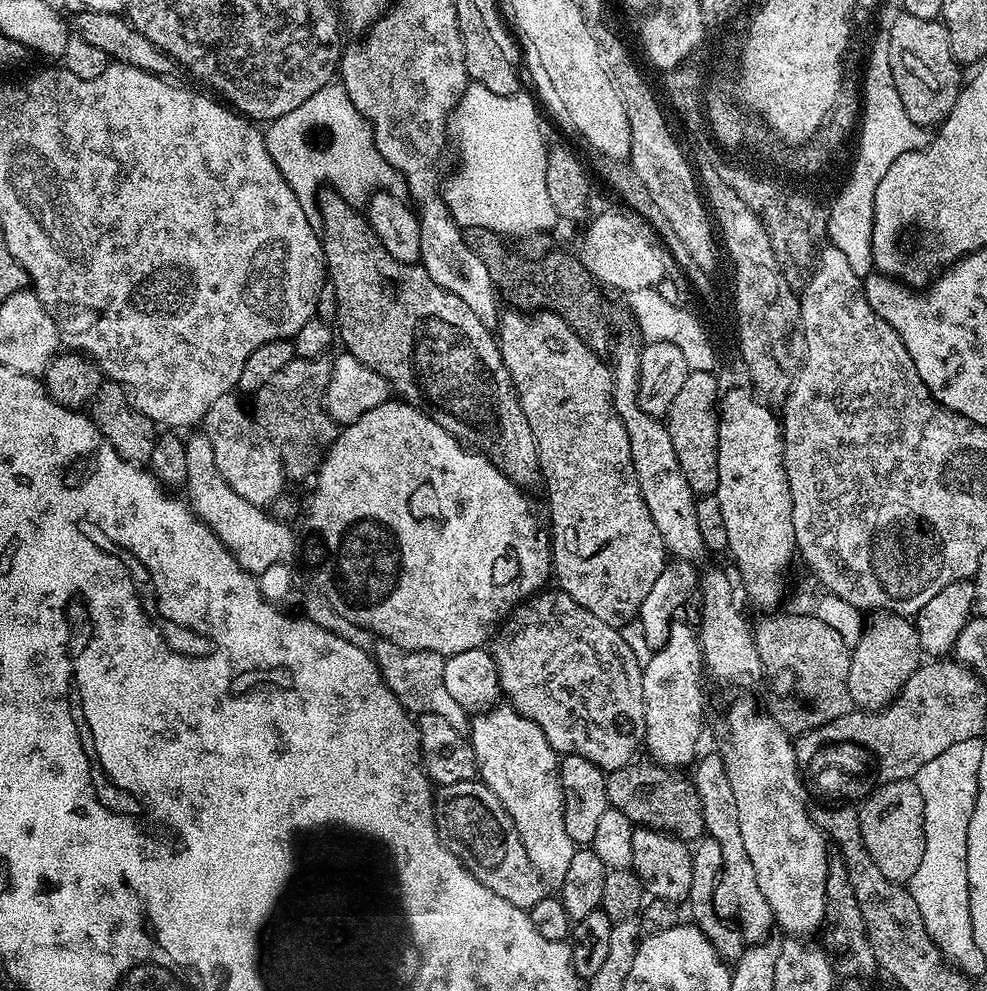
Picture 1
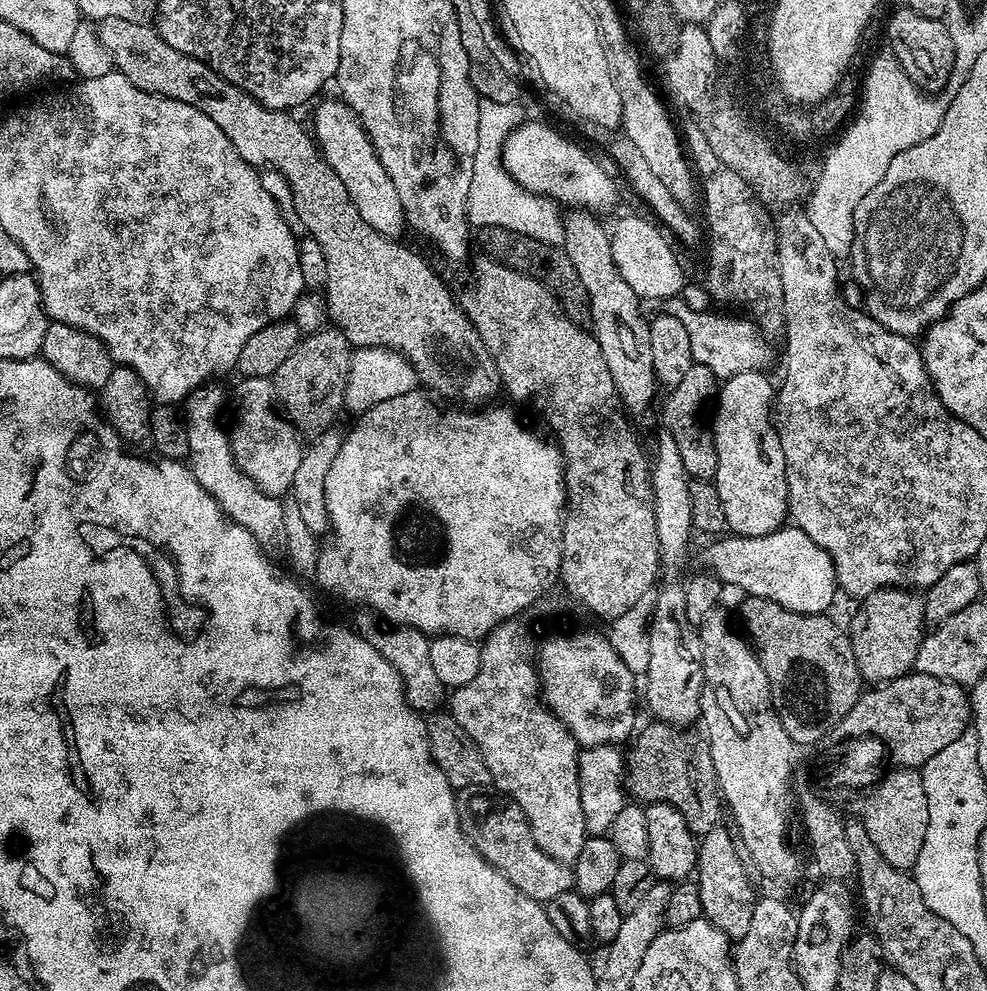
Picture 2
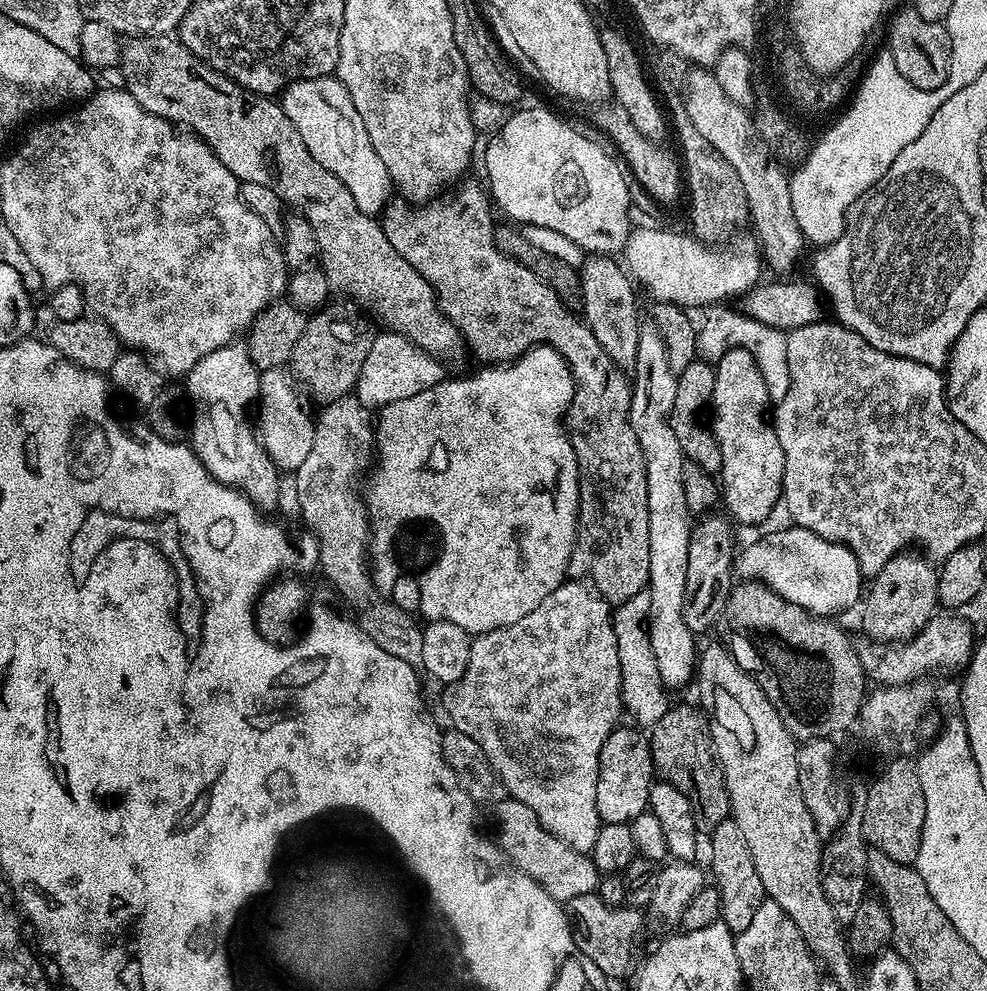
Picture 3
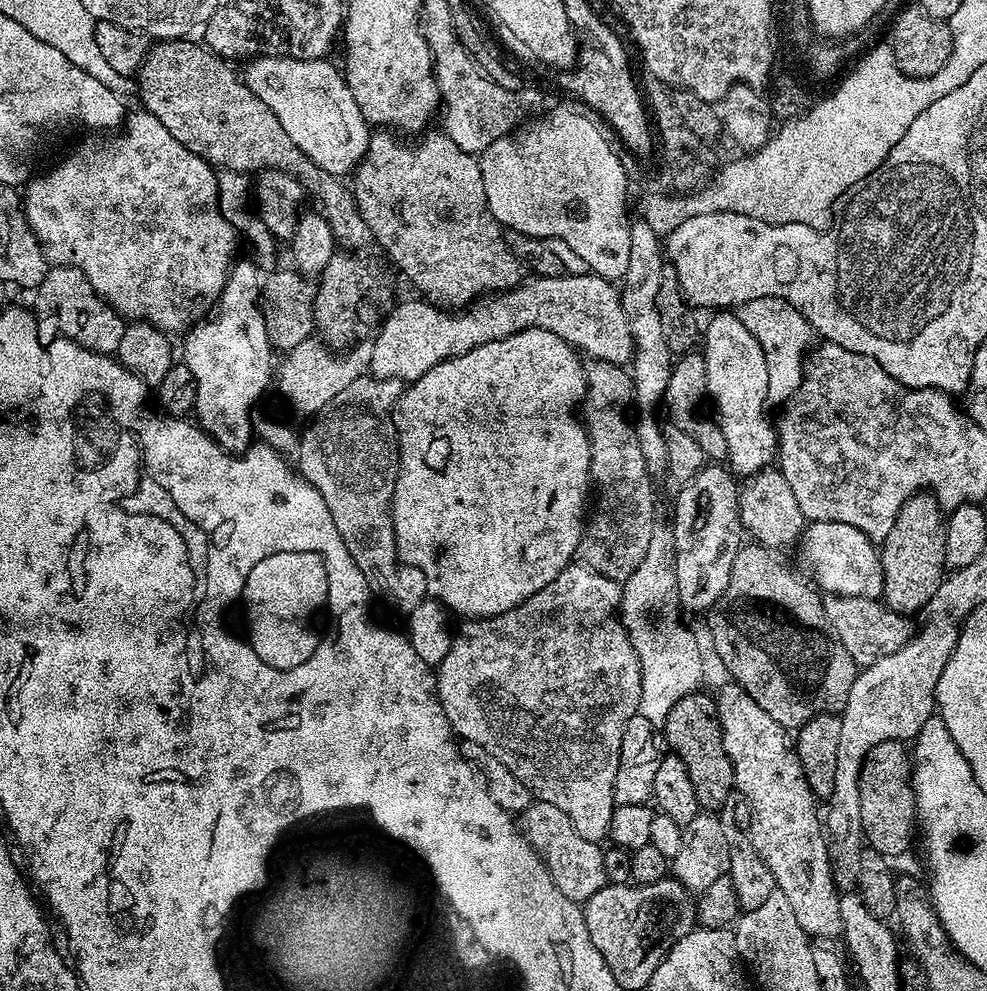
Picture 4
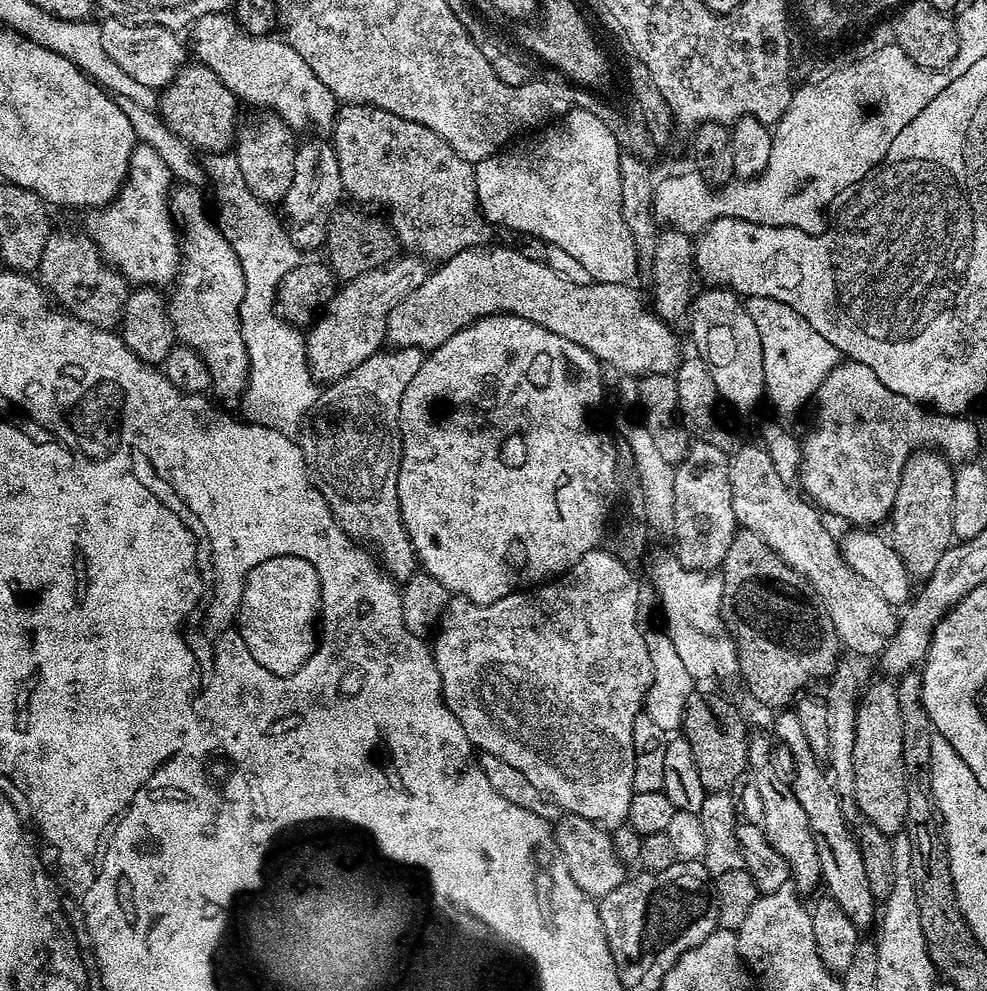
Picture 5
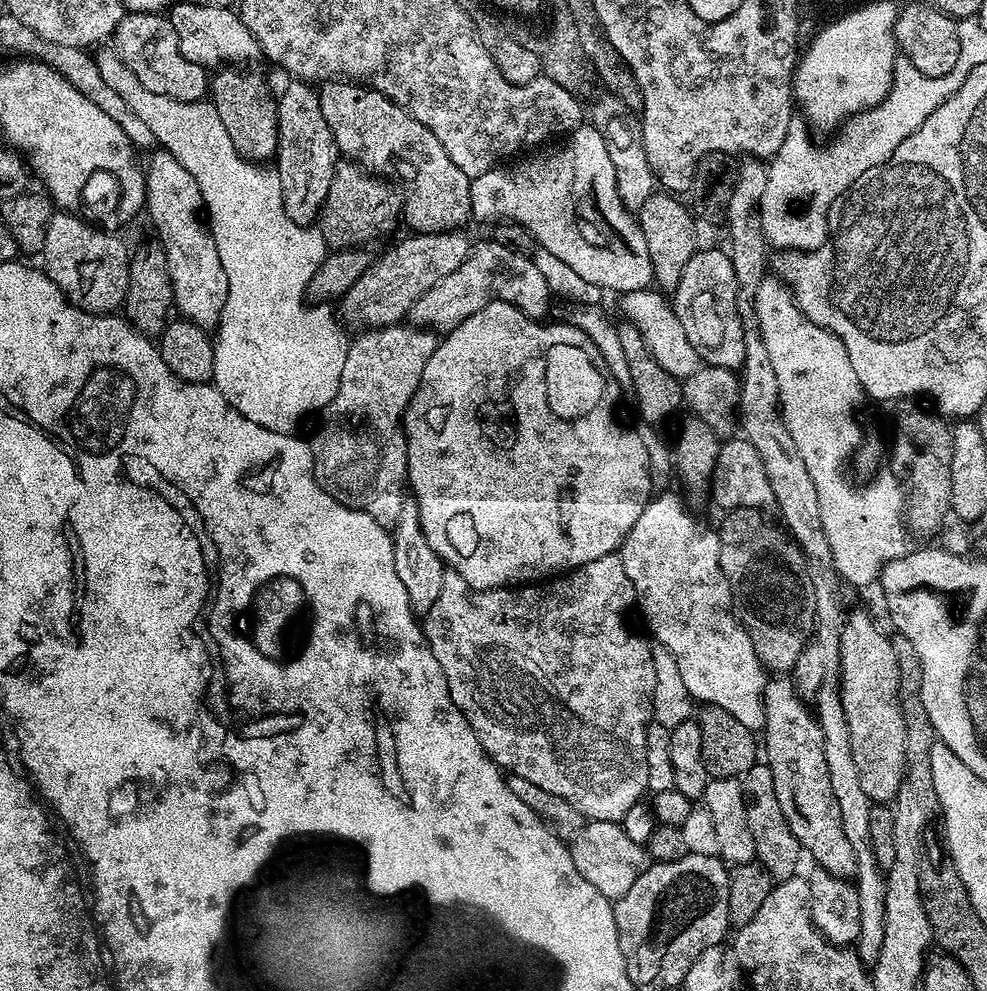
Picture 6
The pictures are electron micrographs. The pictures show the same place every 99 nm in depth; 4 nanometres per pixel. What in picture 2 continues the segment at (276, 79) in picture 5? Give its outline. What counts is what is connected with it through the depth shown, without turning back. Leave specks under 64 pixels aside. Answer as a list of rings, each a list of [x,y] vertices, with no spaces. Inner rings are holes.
[[[321,99],[315,105],[316,117],[313,118],[311,127],[314,129],[314,140],[319,147],[320,155],[332,167],[334,174],[342,178],[342,186],[346,186],[350,202],[354,202],[358,214],[362,214],[362,222],[374,226],[374,230],[378,230],[378,234],[383,236],[403,237],[403,232],[406,232],[406,221],[402,202],[394,190],[394,182],[390,182],[390,174],[386,174],[386,166],[382,166],[359,118],[343,99],[335,99]]]

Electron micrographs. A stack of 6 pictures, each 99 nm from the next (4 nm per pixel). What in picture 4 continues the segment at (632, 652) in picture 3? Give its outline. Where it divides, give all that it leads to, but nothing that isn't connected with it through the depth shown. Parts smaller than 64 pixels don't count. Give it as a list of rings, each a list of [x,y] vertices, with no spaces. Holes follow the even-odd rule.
[[[658,522],[651,532],[649,549],[646,557],[621,583],[620,611],[618,613],[620,623],[628,632],[630,642],[638,654],[638,662],[642,670],[642,692],[640,694],[639,716],[646,718],[657,730],[663,729],[666,722],[666,714],[674,710],[674,702],[678,698],[686,698],[691,692],[701,687],[700,679],[704,676],[704,656],[700,652],[680,652],[688,644],[688,632],[676,621],[680,615],[680,599],[678,598],[677,576],[675,568],[675,552],[673,532],[671,527],[664,522]]]

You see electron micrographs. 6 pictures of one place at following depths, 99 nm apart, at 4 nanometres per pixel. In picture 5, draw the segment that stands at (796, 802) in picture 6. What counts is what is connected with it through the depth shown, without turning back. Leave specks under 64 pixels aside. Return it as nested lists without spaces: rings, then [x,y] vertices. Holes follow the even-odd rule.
[[[780,710],[775,716],[777,736],[775,739],[777,741],[780,739],[792,755],[790,787],[798,798],[802,810],[806,812],[806,819],[810,822],[810,834],[814,834],[814,846],[820,863],[823,887],[827,895],[836,900],[838,906],[842,906],[846,918],[850,918],[850,922],[854,922],[856,928],[867,930],[871,924],[873,927],[877,919],[878,901],[874,894],[870,894],[870,881],[866,878],[866,862],[862,862],[860,847],[850,827],[850,821],[844,816],[836,785],[832,783],[821,761],[810,750],[810,745],[806,743],[806,734],[802,731],[802,722],[798,714],[794,710]]]

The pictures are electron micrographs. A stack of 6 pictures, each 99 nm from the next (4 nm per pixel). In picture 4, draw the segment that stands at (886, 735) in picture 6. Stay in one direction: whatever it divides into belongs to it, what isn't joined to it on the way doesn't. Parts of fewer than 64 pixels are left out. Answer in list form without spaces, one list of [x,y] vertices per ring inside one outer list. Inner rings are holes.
[[[887,740],[868,752],[860,771],[864,839],[871,851],[880,852],[889,858],[902,855],[911,846],[916,828],[918,832],[912,765],[909,749],[904,744],[898,740]]]

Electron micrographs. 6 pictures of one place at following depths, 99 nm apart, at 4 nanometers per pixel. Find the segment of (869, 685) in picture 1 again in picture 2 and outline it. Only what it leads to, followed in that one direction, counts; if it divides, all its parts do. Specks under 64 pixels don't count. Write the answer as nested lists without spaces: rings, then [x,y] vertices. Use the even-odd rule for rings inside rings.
[[[877,588],[869,596],[859,601],[856,613],[852,616],[852,649],[854,650],[854,662],[860,671],[861,681],[869,685],[879,686],[887,681],[906,676],[913,671],[916,663],[916,655],[926,635],[926,621],[924,619],[923,595],[907,588]]]

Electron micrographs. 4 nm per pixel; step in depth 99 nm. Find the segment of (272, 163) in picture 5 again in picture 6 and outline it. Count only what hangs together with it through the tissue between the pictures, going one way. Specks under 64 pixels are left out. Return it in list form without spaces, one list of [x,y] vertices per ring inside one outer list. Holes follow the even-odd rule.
[[[224,66],[211,77],[210,100],[218,110],[218,116],[226,125],[226,130],[234,142],[234,146],[241,154],[253,162],[268,162],[276,155],[278,146],[278,110],[276,109],[277,97],[272,96],[268,84],[256,72],[247,72],[244,66]]]

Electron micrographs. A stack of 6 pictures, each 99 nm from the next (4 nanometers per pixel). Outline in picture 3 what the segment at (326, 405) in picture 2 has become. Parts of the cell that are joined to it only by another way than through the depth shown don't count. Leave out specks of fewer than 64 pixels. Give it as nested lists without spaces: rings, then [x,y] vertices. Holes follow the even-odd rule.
[[[340,298],[337,304],[329,302],[308,316],[306,330],[302,330],[298,346],[294,346],[290,371],[305,389],[312,391],[313,398],[320,400],[321,405],[349,395],[355,389],[362,362],[366,362],[374,339],[374,332],[364,325],[360,315],[361,309],[347,299]]]

